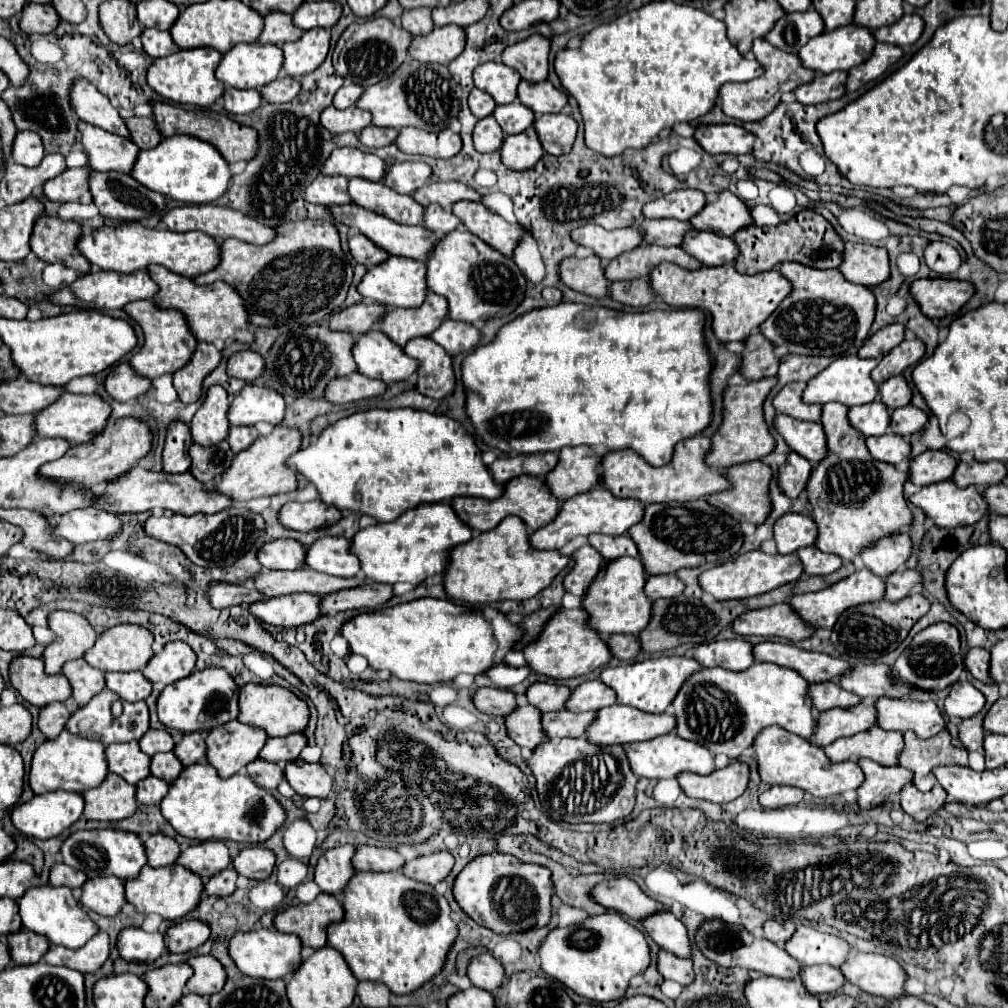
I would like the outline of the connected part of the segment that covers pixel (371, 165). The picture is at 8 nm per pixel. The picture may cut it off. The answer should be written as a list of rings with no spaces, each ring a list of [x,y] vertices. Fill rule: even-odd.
[[[336,148],[330,158],[326,160],[322,174],[326,176],[346,176],[346,178],[366,178],[366,180],[384,180],[386,176],[386,162],[370,152],[362,152],[358,148]]]

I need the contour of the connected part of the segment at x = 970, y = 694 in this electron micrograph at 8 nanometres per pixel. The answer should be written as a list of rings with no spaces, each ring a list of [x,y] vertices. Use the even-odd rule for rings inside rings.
[[[968,680],[956,682],[944,702],[944,712],[948,716],[960,716],[970,718],[978,714],[986,704],[986,698],[980,690],[976,690]]]

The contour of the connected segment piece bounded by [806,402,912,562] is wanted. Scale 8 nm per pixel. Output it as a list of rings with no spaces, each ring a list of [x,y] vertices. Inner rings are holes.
[[[830,402],[824,404],[824,412],[822,412],[822,426],[828,438],[828,458],[824,458],[820,464],[814,466],[812,476],[808,480],[808,500],[810,506],[814,508],[812,518],[818,524],[818,540],[816,546],[822,552],[830,552],[840,556],[846,562],[856,560],[856,556],[860,556],[860,552],[868,546],[874,546],[882,536],[894,536],[904,532],[910,524],[912,524],[912,512],[906,504],[904,498],[904,484],[908,482],[908,472],[900,472],[896,470],[892,464],[884,464],[884,462],[874,462],[874,458],[870,456],[868,448],[866,448],[866,438],[862,436],[862,432],[858,432],[850,420],[848,420],[848,408],[844,404],[838,402]]]

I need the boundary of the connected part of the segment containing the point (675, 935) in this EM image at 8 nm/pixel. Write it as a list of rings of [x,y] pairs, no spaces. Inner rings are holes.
[[[662,910],[662,912],[650,914],[642,920],[642,926],[660,948],[676,956],[690,958],[690,940],[688,940],[686,928],[672,912]]]

